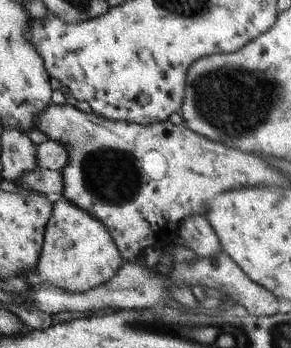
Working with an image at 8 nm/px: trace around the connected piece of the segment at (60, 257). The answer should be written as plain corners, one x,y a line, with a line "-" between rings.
61,197
51,205
51,215
45,225
44,242
37,257
37,265
31,271
21,273
20,277
28,285
49,283
65,291
83,293
109,281
122,263
107,229
95,217
91,217
91,213
85,213

